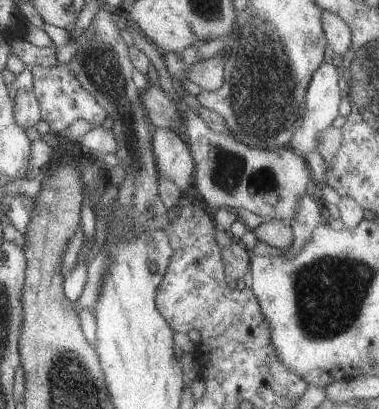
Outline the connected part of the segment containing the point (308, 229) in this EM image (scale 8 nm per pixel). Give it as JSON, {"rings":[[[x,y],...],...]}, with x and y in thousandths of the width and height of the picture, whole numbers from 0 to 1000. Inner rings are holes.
{"rings":[[[802,477],[786,491],[781,528],[757,540],[768,553],[776,587],[768,604],[749,614],[752,628],[781,626],[799,597],[818,587],[823,565],[847,548],[863,550],[860,538],[855,511],[828,491],[823,479]]]}

